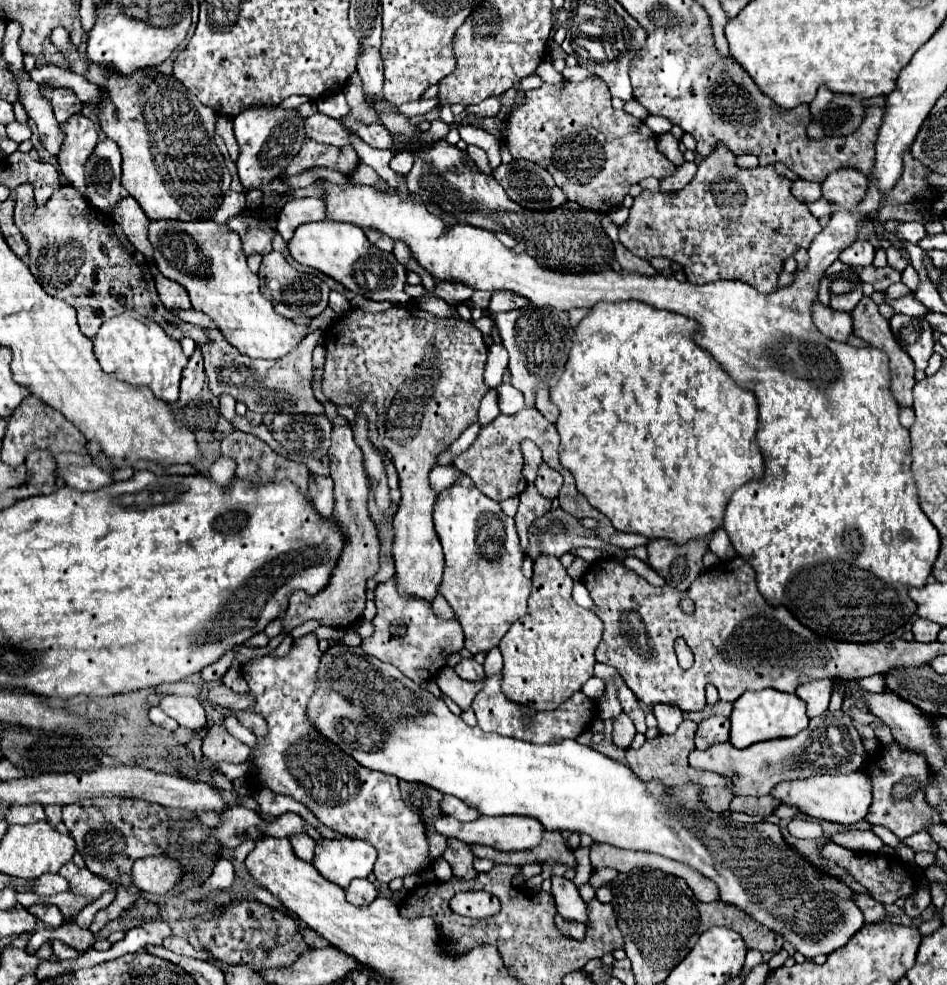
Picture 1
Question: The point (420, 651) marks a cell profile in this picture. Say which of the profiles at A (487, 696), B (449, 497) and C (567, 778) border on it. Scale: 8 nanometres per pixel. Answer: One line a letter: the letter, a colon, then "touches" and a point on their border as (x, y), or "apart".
A: apart
B: touches (461, 629)
C: touches (391, 664)

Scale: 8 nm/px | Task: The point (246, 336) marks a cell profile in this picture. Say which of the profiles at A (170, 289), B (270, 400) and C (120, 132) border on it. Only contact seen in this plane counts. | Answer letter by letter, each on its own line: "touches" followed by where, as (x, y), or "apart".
A: touches (176, 282)
B: touches (247, 354)
C: touches (181, 221)

